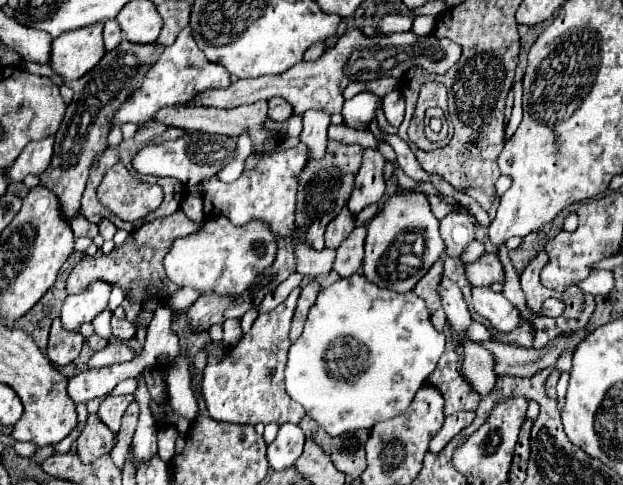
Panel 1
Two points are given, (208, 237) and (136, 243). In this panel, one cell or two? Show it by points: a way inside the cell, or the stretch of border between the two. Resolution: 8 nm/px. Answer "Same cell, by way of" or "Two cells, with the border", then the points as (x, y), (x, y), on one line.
Two cells, with the border (179, 288), (166, 275), (163, 266), (165, 256), (168, 254), (169, 248), (172, 248), (176, 239), (204, 229), (206, 219)

